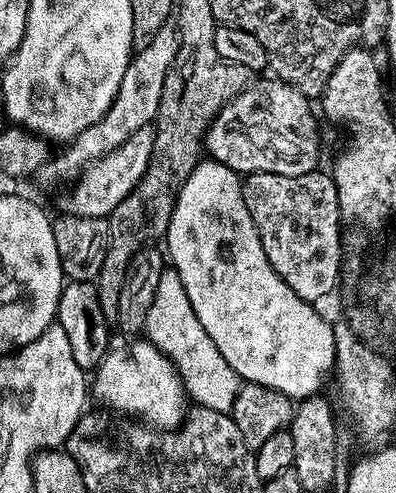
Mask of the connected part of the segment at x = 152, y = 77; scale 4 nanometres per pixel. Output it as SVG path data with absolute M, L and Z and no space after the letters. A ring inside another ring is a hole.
M173 25L163 26L156 36L152 36L152 44L148 48L137 51L130 59L130 67L124 72L124 80L120 80L120 88L116 92L116 100L104 112L96 124L84 128L80 136L65 147L63 154L55 153L49 162L38 169L36 181L42 186L58 186L61 182L73 183L74 179L82 173L86 163L103 158L108 152L120 148L124 140L132 136L132 132L140 132L140 128L151 125L158 117L160 92L164 92L164 76L168 76L170 66L178 51L178 32Z

